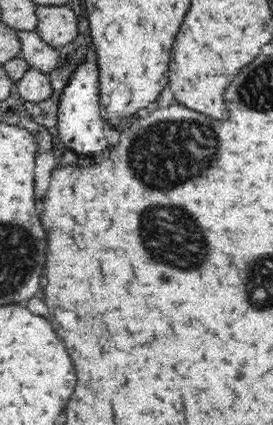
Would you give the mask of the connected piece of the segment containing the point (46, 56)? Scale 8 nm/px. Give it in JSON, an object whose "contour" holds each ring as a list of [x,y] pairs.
{"contour":[[[17,31],[21,42],[20,56],[26,60],[30,68],[48,74],[56,68],[59,56],[57,49],[44,42],[34,31]]]}

